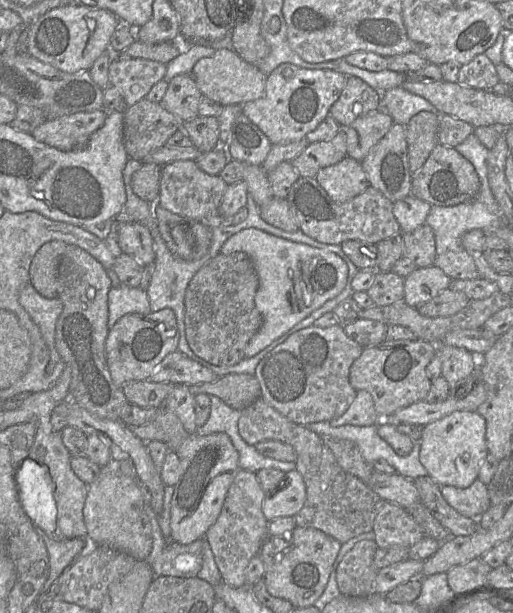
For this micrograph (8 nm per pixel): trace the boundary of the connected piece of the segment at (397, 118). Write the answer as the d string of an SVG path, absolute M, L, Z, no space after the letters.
M401 86L394 87L386 92L381 92L381 108L385 110L393 119L394 123L399 123L406 126L409 120L420 111L437 112L436 108L423 97L411 93Z

